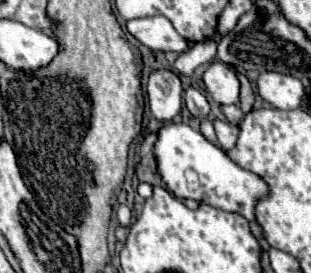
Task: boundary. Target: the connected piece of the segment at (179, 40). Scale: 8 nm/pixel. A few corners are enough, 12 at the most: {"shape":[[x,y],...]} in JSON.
{"shape":[[164,16],[134,18],[128,32],[152,50],[188,50]]}

